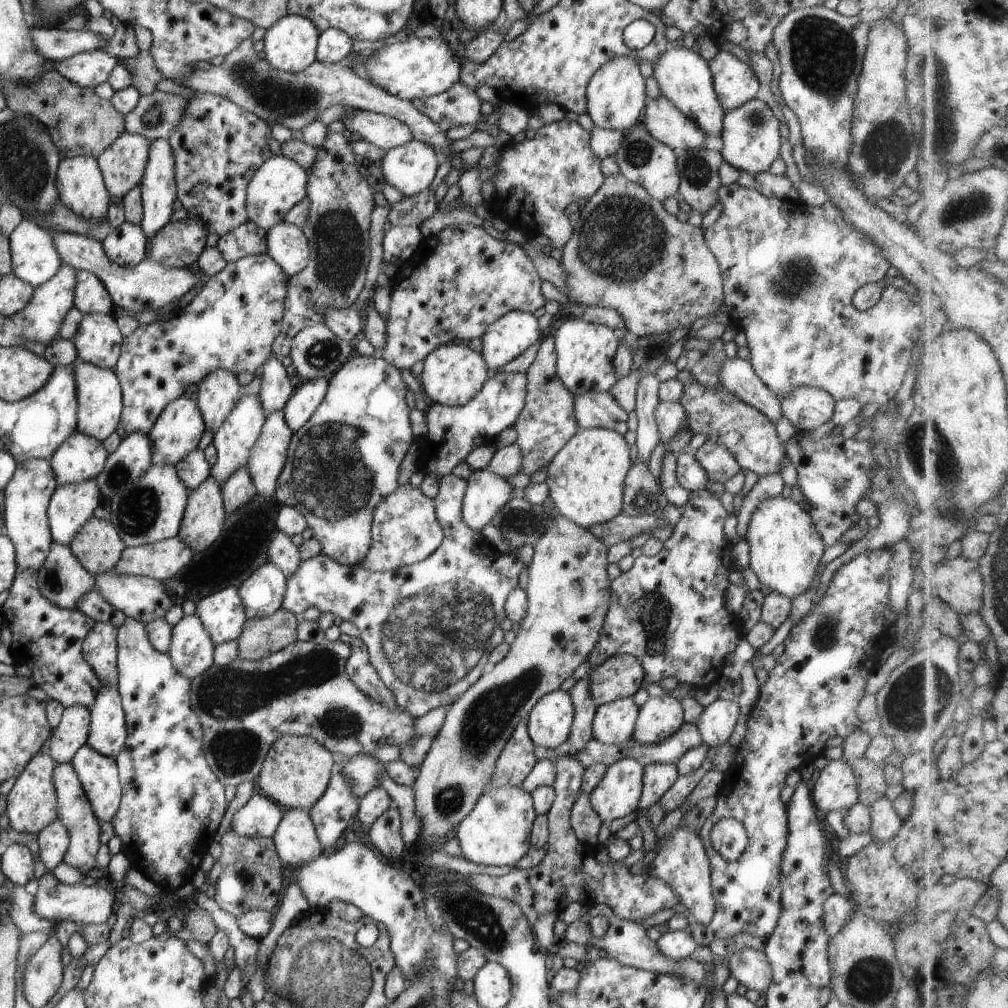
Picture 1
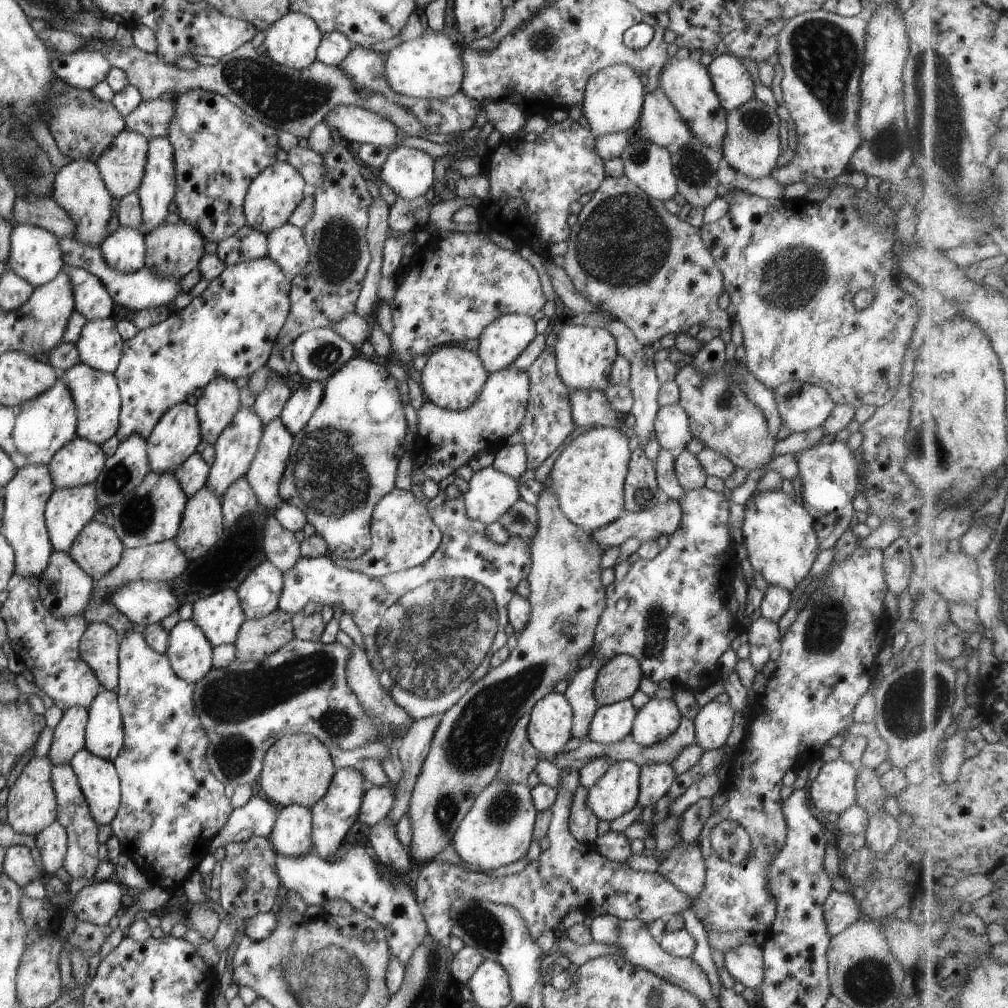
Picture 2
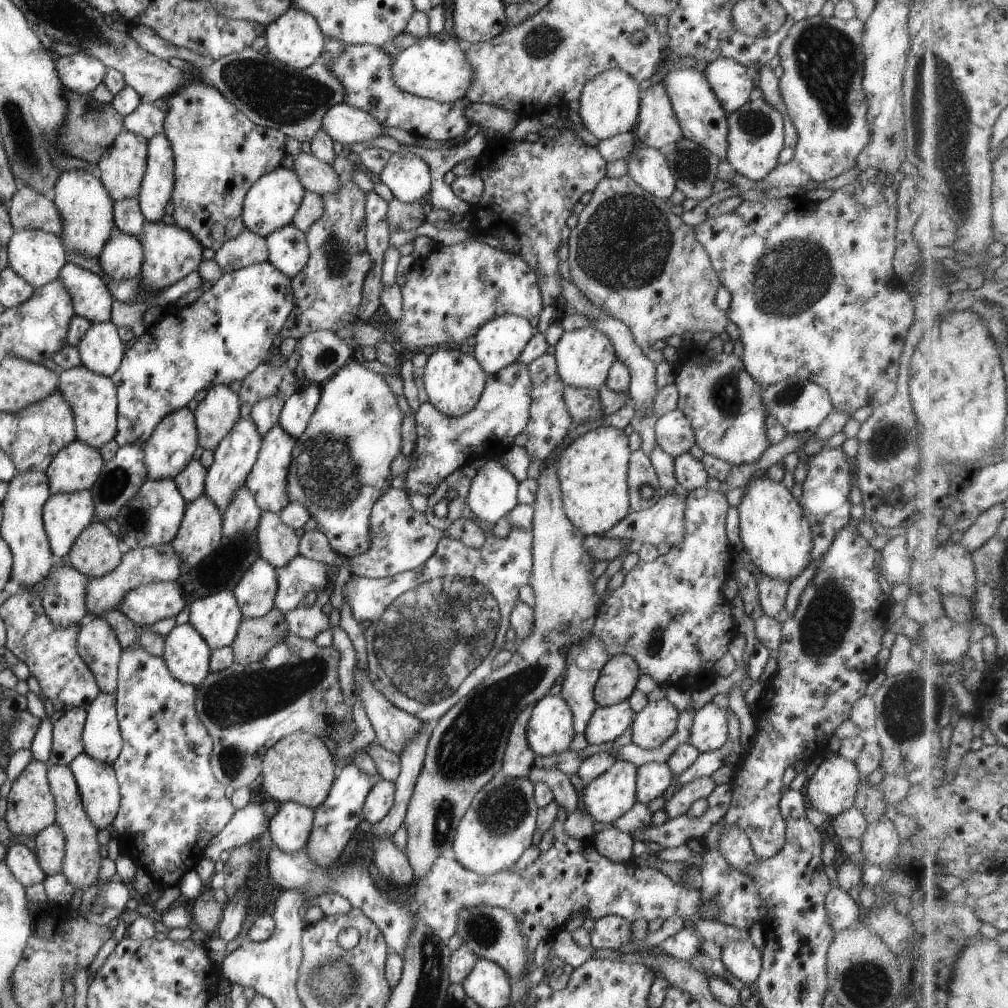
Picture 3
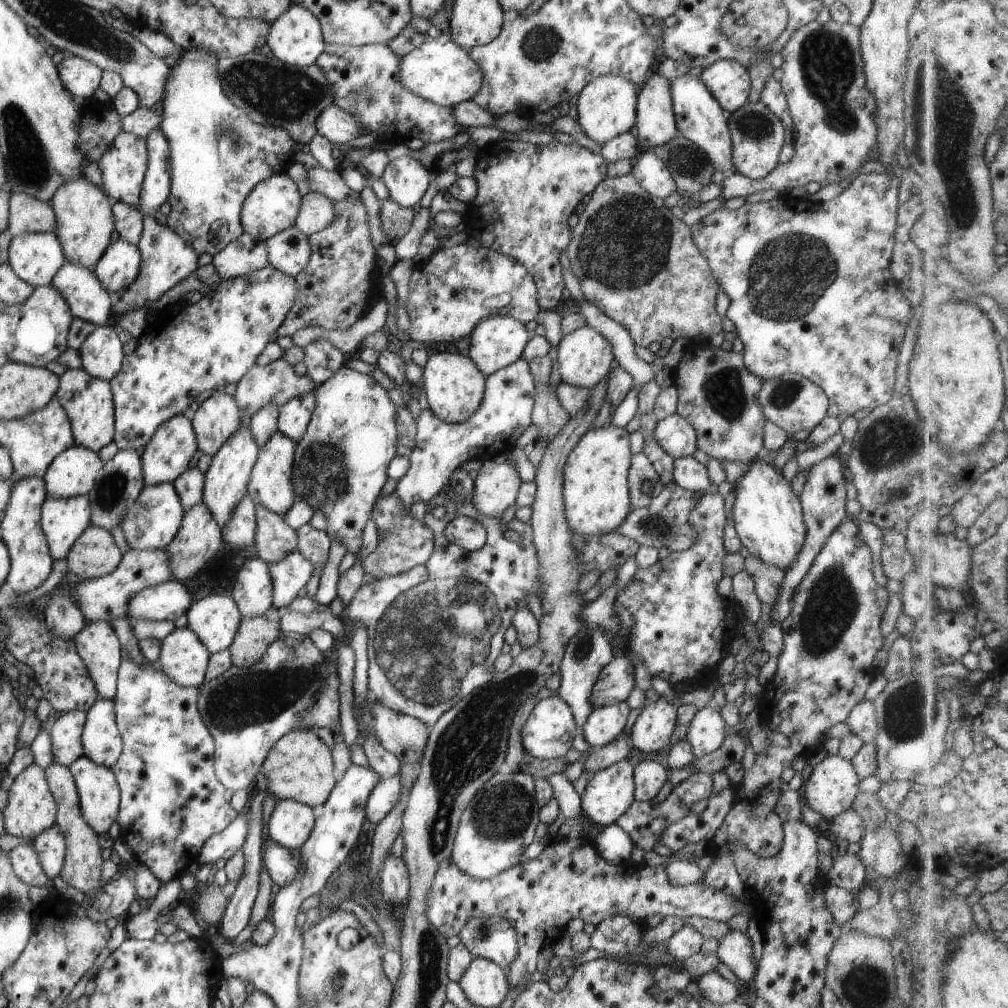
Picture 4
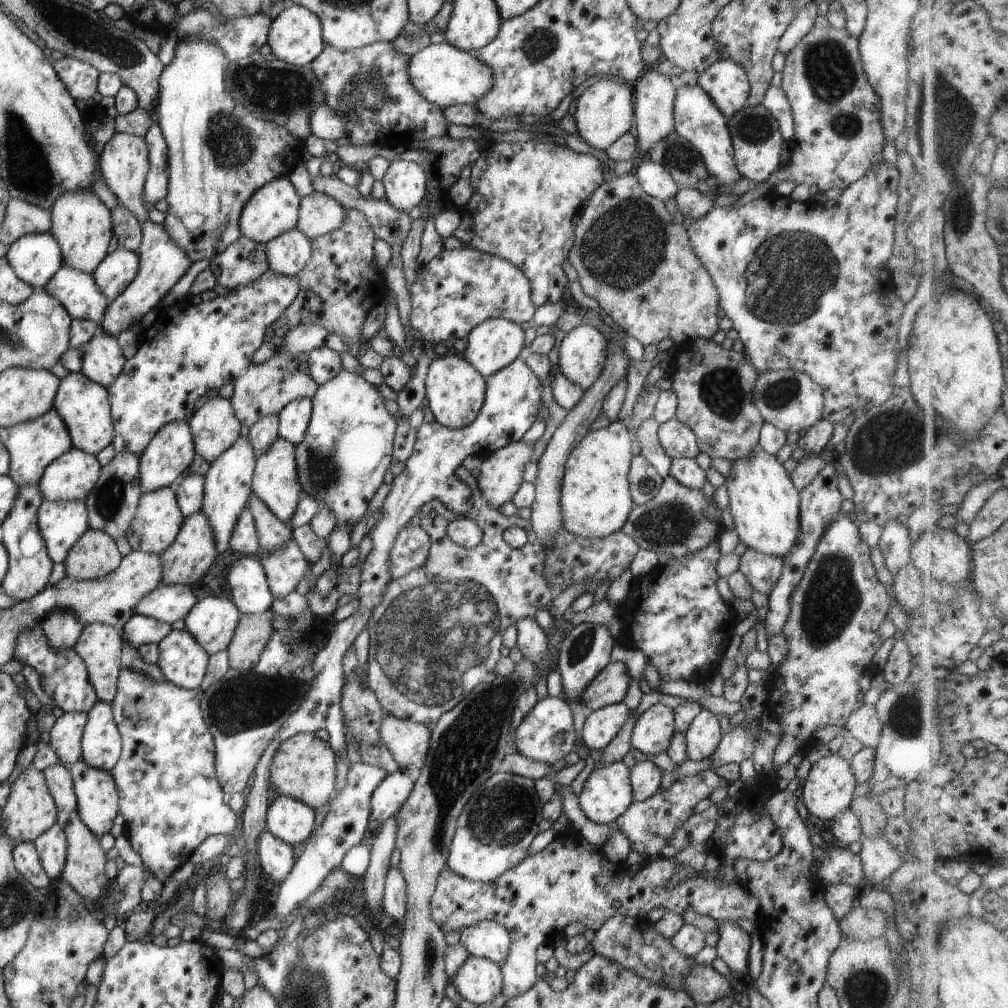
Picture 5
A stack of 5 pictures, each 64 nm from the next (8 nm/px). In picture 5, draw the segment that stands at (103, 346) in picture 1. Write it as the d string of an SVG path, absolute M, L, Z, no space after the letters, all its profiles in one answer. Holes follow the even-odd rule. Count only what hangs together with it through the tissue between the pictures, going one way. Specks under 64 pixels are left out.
M98 329L80 350L82 352L80 373L85 378L107 388L119 376L125 359L115 337Z

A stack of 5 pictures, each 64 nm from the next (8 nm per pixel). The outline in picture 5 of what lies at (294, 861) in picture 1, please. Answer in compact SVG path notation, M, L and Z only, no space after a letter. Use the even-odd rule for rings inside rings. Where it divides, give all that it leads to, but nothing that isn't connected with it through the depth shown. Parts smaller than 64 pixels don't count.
M278 795L266 808L265 829L295 845L311 834L314 810L290 796Z

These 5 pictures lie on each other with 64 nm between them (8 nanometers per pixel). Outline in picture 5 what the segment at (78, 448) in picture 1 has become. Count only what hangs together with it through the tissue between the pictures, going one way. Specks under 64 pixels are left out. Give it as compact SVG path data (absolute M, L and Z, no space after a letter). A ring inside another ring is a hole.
M71 447L45 467L37 482L40 495L45 501L83 501L95 486L100 468L95 455Z

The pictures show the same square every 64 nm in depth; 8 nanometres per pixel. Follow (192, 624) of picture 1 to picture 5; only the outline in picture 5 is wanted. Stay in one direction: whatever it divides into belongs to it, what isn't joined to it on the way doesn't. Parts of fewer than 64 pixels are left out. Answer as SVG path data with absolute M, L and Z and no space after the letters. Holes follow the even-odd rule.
M171 630L159 643L156 666L170 684L181 689L200 687L208 664L208 655L183 630Z

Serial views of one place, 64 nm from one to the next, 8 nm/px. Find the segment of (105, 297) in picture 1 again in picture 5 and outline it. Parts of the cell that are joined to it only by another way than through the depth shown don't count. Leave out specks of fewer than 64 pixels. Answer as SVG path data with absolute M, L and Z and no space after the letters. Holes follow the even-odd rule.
M61 265L42 286L68 312L71 319L83 319L99 324L107 300L90 274Z

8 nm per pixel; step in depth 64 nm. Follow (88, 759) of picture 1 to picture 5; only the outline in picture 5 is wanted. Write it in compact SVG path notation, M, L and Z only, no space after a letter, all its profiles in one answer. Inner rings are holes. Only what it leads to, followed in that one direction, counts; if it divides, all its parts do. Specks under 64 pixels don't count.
M82 760L68 766L81 822L99 838L108 833L118 811L118 792L110 771L88 767Z

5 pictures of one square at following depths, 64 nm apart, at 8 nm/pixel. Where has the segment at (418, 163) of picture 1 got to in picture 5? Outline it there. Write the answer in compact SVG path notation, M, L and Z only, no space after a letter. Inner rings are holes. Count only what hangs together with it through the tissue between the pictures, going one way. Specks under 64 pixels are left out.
M413 161L391 162L382 178L385 200L407 213L426 196L429 175Z

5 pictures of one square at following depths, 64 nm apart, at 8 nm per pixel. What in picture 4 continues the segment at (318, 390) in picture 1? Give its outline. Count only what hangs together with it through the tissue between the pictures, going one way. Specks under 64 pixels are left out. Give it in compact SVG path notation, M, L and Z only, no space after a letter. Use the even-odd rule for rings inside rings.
M314 390L284 402L278 408L278 431L296 443L305 434L314 404Z

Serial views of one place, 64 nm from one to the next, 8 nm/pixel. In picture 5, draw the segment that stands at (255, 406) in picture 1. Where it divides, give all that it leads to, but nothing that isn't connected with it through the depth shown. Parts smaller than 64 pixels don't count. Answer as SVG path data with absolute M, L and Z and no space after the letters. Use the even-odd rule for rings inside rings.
M239 436L235 443L227 448L210 464L204 475L203 499L201 513L205 516L214 537L216 555L227 551L232 529L237 523L240 513L248 503L251 493L251 478L256 457L247 437Z

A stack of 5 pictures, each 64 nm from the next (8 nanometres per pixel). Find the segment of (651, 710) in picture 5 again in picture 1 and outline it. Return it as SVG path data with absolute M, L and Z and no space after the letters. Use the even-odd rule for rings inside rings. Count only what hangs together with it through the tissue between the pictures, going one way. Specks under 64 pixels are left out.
M648 697L638 708L631 738L639 744L655 744L671 736L683 720L683 709L675 698Z

